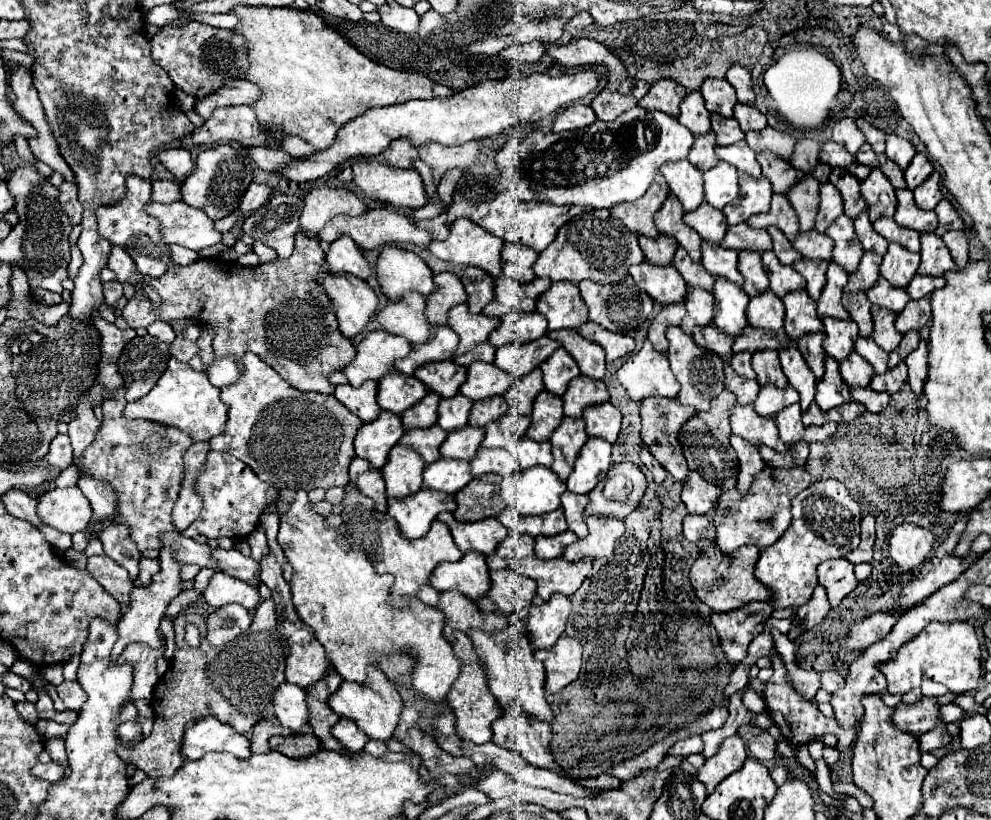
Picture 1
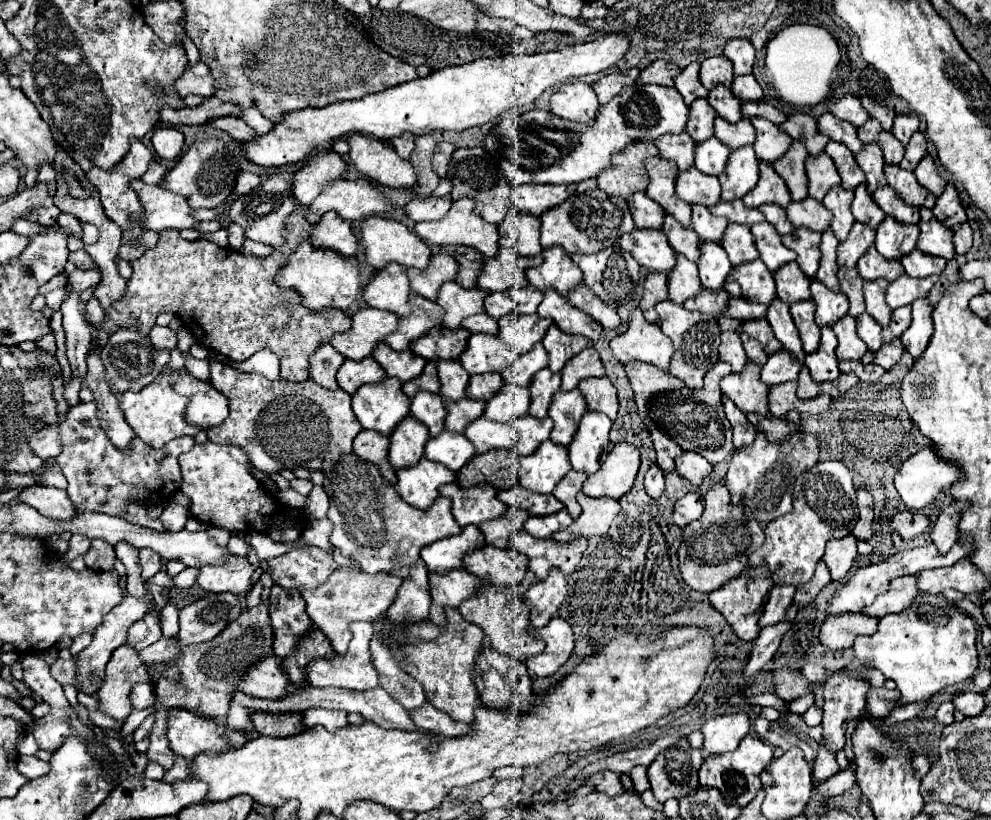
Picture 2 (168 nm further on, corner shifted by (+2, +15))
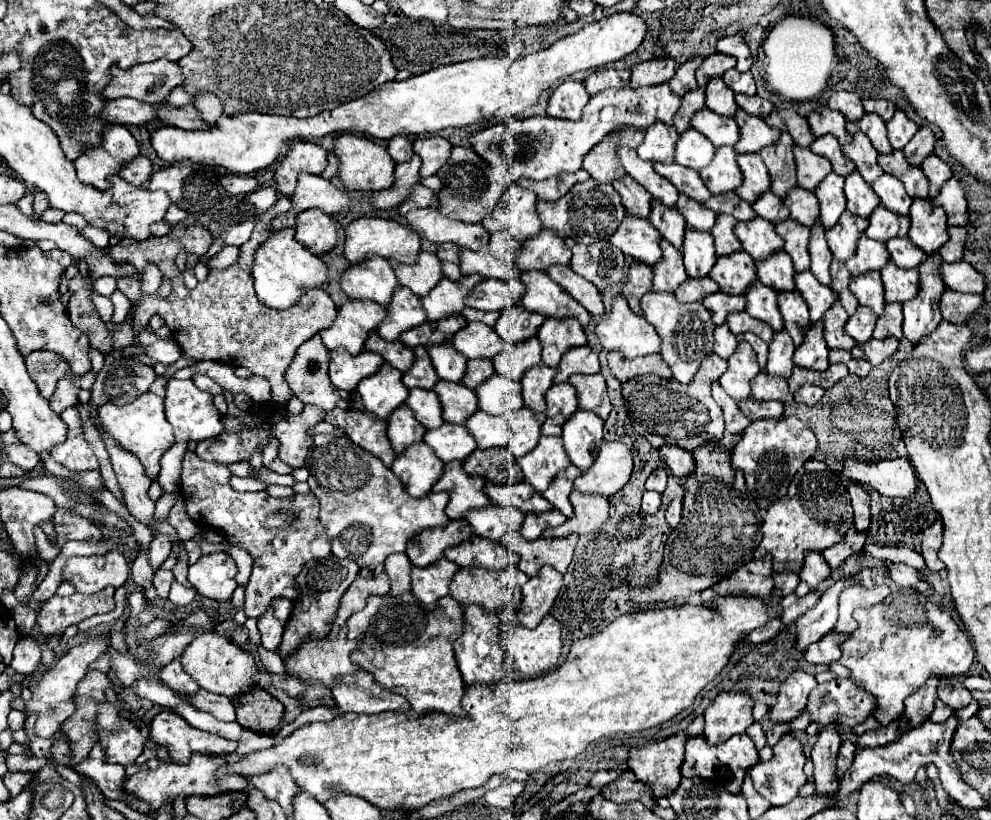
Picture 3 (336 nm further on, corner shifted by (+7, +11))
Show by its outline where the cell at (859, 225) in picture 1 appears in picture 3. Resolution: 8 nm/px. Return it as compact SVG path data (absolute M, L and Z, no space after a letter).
M853 172L851 176L845 178L845 196L847 196L847 210L863 218L869 218L871 212L881 204L879 196L875 196L873 188L861 178L859 172Z

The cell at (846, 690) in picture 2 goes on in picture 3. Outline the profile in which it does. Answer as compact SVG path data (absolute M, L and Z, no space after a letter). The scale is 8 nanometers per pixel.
M827 724L819 728L817 742L811 750L811 760L815 764L815 784L817 794L837 792L837 756L841 748L839 724Z

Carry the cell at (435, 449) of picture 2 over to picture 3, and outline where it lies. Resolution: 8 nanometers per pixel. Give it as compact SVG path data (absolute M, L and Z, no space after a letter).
M443 424L437 430L427 430L423 442L431 446L437 458L445 464L453 460L465 460L477 448L473 436L461 424Z

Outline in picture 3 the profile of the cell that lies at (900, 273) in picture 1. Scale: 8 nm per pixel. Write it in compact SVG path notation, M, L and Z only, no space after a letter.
M879 206L869 216L869 228L865 230L865 236L879 242L887 242L891 238L905 238L907 232L909 232L909 216L899 216Z

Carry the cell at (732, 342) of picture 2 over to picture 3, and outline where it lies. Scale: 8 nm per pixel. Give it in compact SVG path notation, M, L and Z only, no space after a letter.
M727 324L715 328L715 348L713 348L713 352L717 356L721 356L723 360L727 360L727 358L731 358L735 354L737 346L739 346L737 336L727 328Z

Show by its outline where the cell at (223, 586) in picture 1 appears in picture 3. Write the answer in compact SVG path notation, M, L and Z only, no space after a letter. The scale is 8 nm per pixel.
M209 554L201 556L193 566L189 566L189 582L191 586L213 600L229 600L233 590L237 588L237 564L225 554Z

